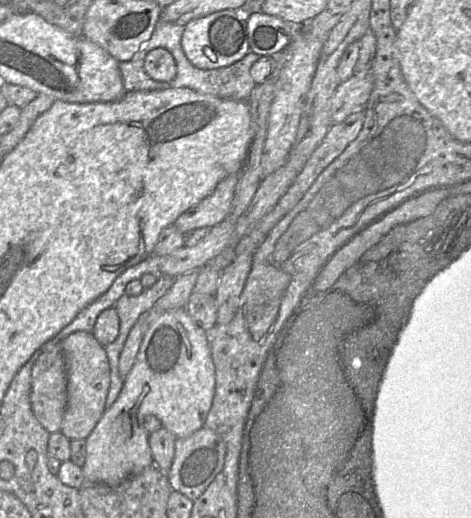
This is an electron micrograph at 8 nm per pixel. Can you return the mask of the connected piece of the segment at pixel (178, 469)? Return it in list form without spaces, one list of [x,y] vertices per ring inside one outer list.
[[[203,427],[188,437],[176,438],[174,458],[170,470],[166,474],[171,488],[194,501],[222,470],[225,456],[224,442],[209,428]]]

